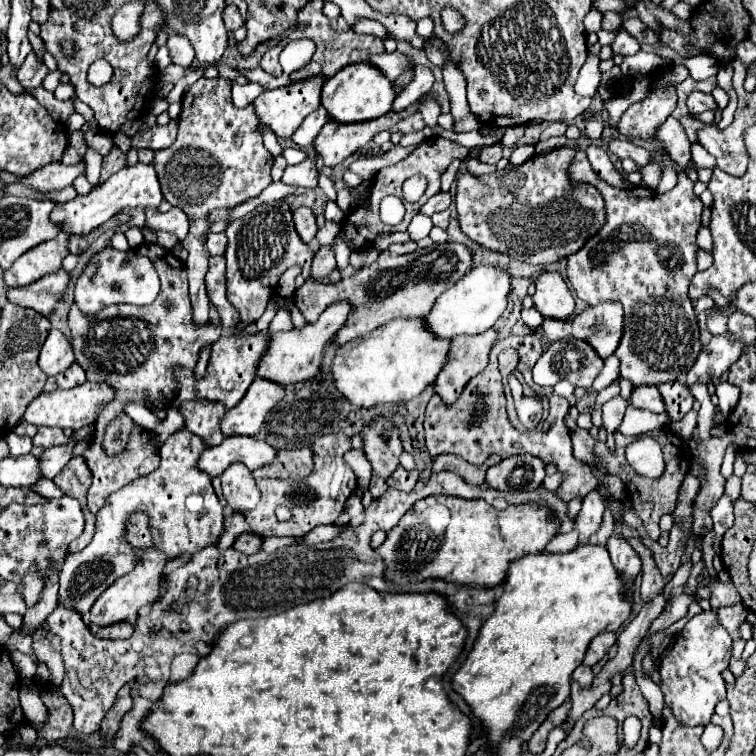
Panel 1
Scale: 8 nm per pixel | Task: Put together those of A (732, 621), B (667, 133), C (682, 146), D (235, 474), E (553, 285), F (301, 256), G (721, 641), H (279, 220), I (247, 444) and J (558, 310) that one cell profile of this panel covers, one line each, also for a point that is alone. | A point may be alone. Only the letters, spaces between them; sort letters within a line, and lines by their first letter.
A
B C
D
E J
F H
G
I

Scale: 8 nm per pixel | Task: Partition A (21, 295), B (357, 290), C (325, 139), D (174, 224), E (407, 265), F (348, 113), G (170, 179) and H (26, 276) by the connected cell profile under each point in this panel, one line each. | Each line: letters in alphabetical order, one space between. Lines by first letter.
A
B E
C
D
F
G
H

